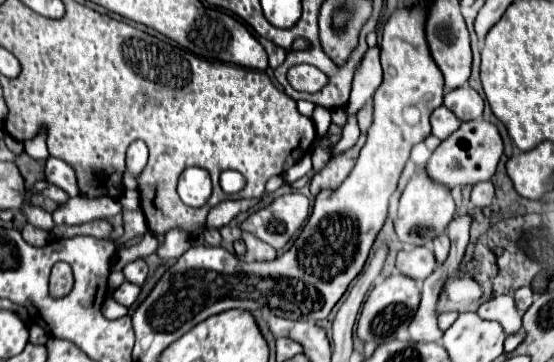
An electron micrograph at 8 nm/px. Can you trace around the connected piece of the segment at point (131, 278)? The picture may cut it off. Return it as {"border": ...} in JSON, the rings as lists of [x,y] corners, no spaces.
{"border":[[[133,261],[133,263],[125,265],[123,275],[125,275],[125,281],[135,283],[135,285],[143,285],[143,281],[147,277],[147,263],[145,261]]]}

